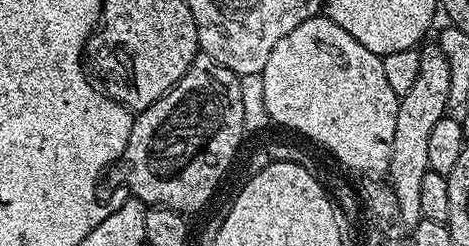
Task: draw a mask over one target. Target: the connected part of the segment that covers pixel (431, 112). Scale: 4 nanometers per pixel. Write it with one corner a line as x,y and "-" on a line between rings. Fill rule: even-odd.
423,43
420,48
420,71
416,74
416,83
398,102
396,134
392,134
392,158
388,173
388,183
396,194
396,202
400,202
400,214
407,226
413,226
422,219
420,185
424,174
430,171
428,142
432,138
432,126
436,126
436,122
440,122
440,118
447,115
451,84
448,58
444,58
437,43

